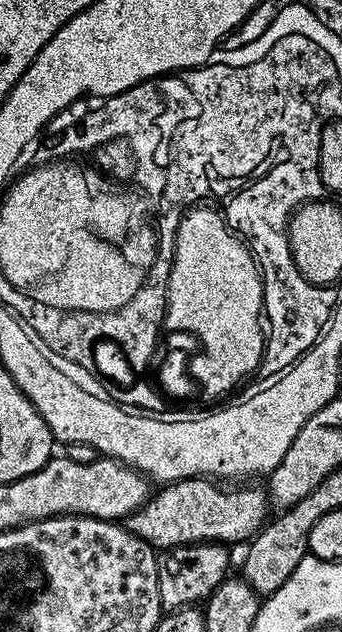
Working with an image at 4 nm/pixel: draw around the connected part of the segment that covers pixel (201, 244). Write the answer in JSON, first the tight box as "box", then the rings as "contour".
{"box":[163,207,264,399],"contour":[[[204,207],[189,208],[185,212],[188,214],[181,219],[180,226],[176,229],[170,254],[172,266],[169,267],[166,278],[168,308],[164,311],[163,328],[167,332],[192,329],[192,333],[200,333],[200,337],[204,337],[204,349],[208,349],[208,353],[204,353],[204,357],[196,361],[196,377],[204,381],[204,389],[208,389],[208,393],[219,393],[223,399],[241,382],[251,378],[259,370],[260,362],[264,359],[264,282],[251,249],[229,229],[223,216],[212,209],[200,208]]]}

